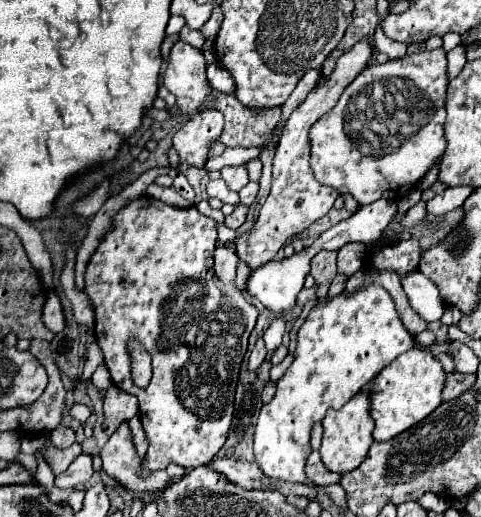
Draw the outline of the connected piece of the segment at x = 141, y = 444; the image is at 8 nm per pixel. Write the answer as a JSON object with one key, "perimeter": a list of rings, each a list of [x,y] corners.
{"perimeter":[[[136,415],[136,417],[132,417],[130,421],[128,421],[128,425],[130,425],[130,431],[132,431],[132,441],[134,441],[134,445],[136,445],[136,451],[138,451],[138,455],[140,457],[144,457],[146,455],[146,449],[148,449],[148,441],[146,441],[146,435],[144,435],[144,429],[142,429],[142,423],[140,423],[140,417]]]}

